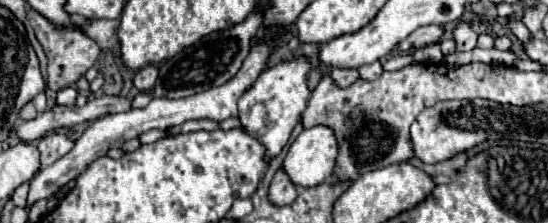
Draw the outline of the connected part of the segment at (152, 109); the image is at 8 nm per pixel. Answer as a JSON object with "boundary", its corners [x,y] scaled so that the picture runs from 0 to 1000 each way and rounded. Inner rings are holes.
{"boundary":[[[487,117],[476,179],[465,188],[458,206],[458,233],[454,251],[447,260],[443,296],[436,305],[436,323],[414,359],[414,377],[403,377],[396,395],[381,395],[378,413],[363,413],[356,430],[341,430],[341,439],[327,439],[327,448],[305,448],[305,439],[283,439],[272,457],[272,475],[257,484],[257,493],[235,493],[235,502],[221,502],[221,511],[199,511],[199,520],[188,520],[188,529],[177,529],[155,592],[151,610],[137,637],[137,655],[111,709],[104,717],[100,735],[93,735],[89,753],[75,762],[60,816],[57,816],[57,852],[53,852],[53,879],[49,879],[49,906],[53,915],[64,915],[68,897],[78,897],[78,888],[93,888],[119,816],[126,816],[130,798],[141,798],[170,717],[192,700],[203,664],[221,664],[224,637],[239,628],[239,619],[250,619],[254,601],[268,592],[268,583],[279,583],[279,574],[290,574],[290,583],[308,583],[323,556],[334,556],[341,538],[392,538],[392,547],[403,547],[411,529],[422,529],[422,520],[432,520],[432,448],[436,430],[458,395],[469,359],[469,341],[487,305],[487,269],[491,251],[498,242],[498,215],[502,215],[502,188],[505,170],[516,161],[516,126],[513,117]]]}

